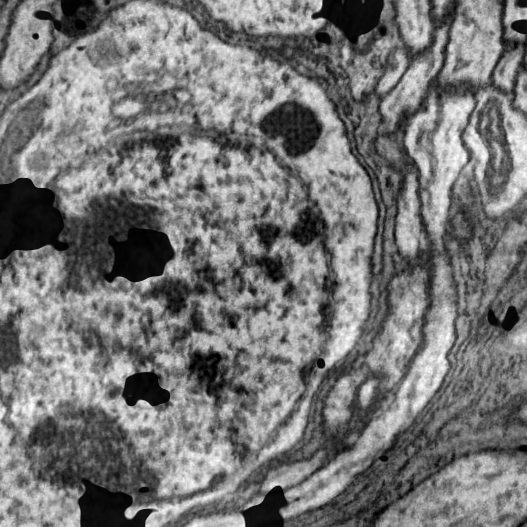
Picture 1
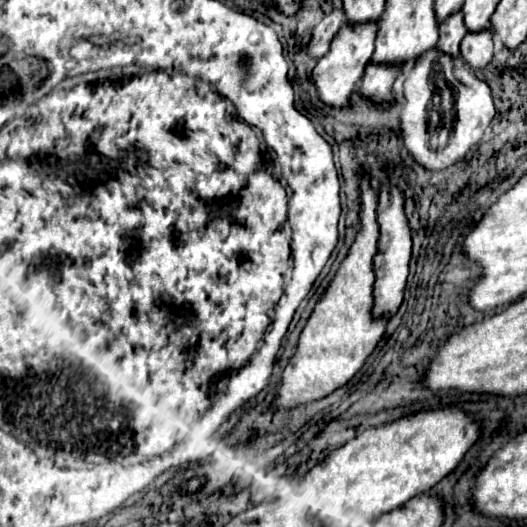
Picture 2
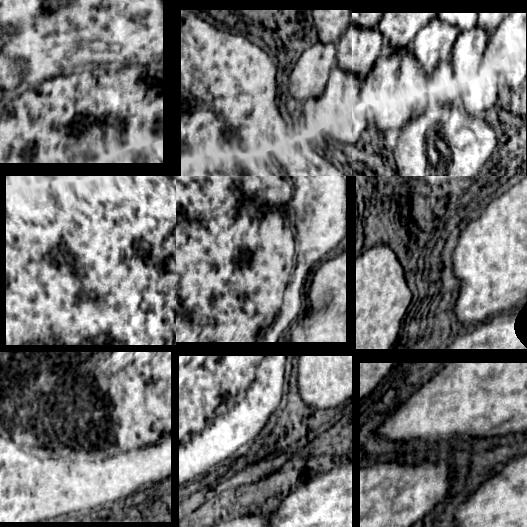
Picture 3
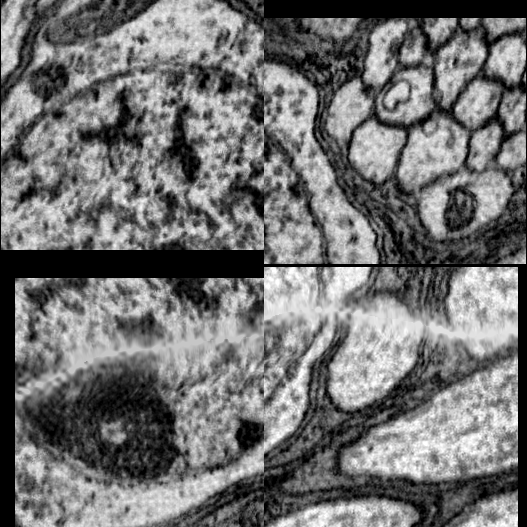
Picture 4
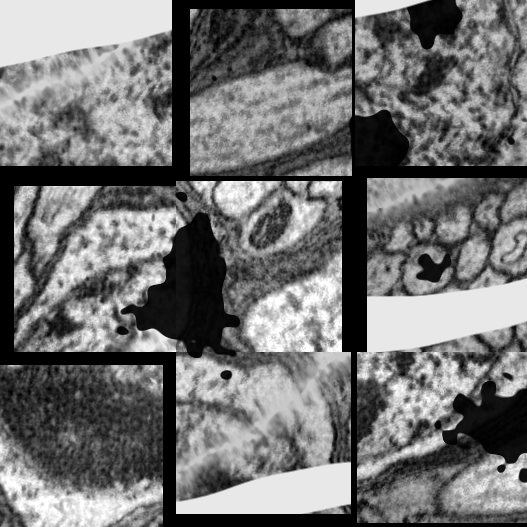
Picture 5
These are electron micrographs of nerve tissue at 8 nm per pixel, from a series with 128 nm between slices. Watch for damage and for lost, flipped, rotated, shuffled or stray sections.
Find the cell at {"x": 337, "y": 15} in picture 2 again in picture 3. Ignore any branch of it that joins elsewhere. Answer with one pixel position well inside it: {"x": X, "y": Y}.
{"x": 309, "y": 77}

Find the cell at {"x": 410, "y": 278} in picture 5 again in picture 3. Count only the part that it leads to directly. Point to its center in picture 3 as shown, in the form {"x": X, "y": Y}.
{"x": 355, "y": 51}

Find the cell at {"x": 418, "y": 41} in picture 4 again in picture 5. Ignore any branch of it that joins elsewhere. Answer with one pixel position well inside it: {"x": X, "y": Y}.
{"x": 425, "y": 225}

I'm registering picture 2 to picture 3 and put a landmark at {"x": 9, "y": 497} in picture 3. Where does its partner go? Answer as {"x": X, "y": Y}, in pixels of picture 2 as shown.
{"x": 23, "y": 503}

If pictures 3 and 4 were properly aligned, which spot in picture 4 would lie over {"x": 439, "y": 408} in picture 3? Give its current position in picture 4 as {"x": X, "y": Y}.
{"x": 450, "y": 426}

